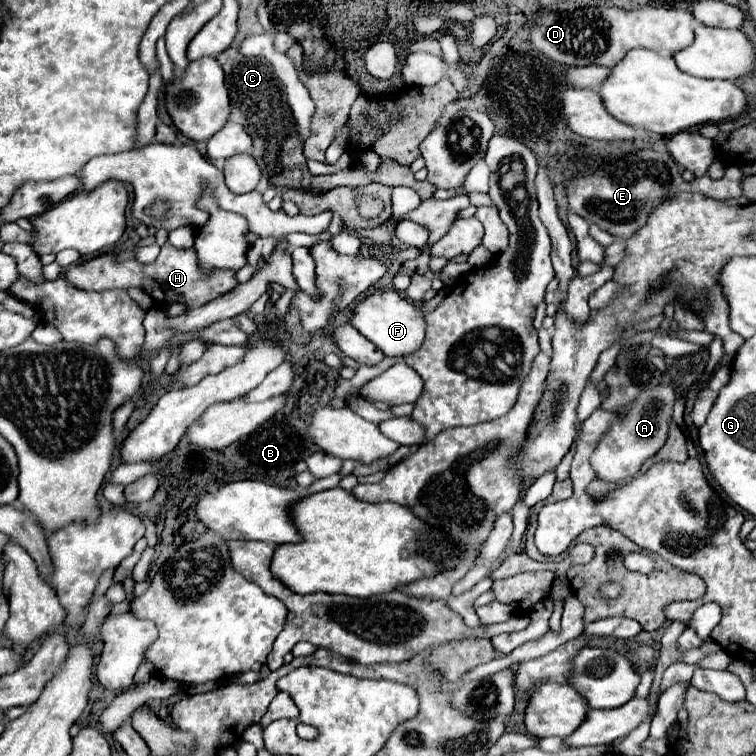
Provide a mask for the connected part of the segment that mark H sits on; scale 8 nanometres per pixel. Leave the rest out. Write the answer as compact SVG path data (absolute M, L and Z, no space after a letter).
M164 244L160 250L160 256L152 264L140 264L136 258L118 262L118 254L108 252L100 254L94 260L88 260L84 264L72 266L64 272L70 284L84 290L108 290L108 288L140 288L148 292L148 296L158 306L170 306L170 304L184 304L186 312L192 308L200 308L200 304L208 304L208 300L222 296L238 286L236 272L230 270L216 270L216 272L204 272L200 268L200 262L196 260L196 248L174 248L172 244Z

